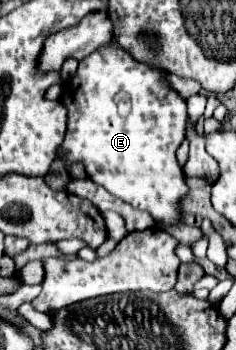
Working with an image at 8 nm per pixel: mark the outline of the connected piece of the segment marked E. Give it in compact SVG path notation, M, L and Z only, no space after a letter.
M100 46L80 62L76 76L64 84L62 104L68 108L68 132L58 148L58 156L66 160L66 164L76 160L84 162L94 182L136 210L150 212L156 224L178 224L178 204L188 192L184 172L176 162L176 150L184 140L186 102L168 88L164 72L134 60L120 46Z

